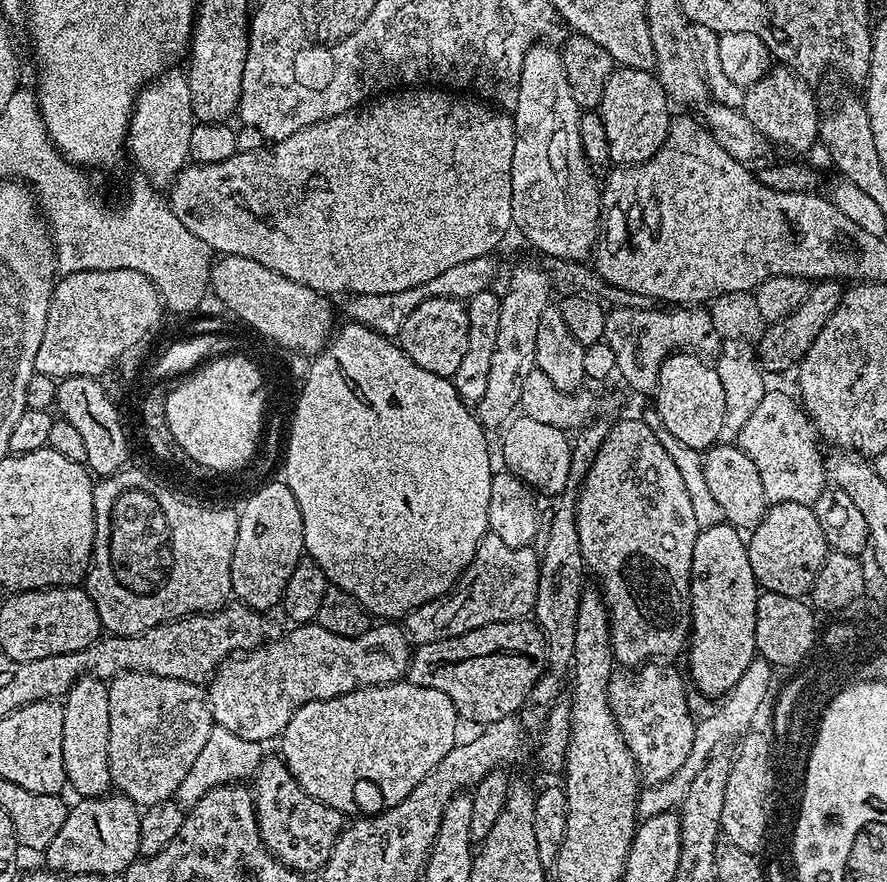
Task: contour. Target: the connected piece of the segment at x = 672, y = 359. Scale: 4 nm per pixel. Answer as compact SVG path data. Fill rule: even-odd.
M673 352L667 356L656 380L654 399L656 413L662 418L666 430L670 430L682 446L707 450L725 435L725 391L715 367L707 359L691 352Z

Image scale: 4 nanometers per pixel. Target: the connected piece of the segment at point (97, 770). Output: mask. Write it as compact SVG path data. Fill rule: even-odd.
M81 676L74 682L67 696L63 697L64 717L62 718L62 762L68 779L67 787L73 788L80 798L103 796L113 787L110 778L108 747L110 746L110 698L108 684L98 676Z

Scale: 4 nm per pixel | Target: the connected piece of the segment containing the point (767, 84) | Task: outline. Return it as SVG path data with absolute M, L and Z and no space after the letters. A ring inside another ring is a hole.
M773 66L745 91L742 113L765 141L773 140L778 147L789 148L792 152L804 152L812 143L817 143L821 117L821 113L816 112L816 100L808 88L811 88L809 81L802 79L797 72Z

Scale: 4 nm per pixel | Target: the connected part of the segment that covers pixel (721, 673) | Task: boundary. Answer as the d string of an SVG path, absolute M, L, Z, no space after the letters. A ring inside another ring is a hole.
M721 522L710 526L709 528L702 528L698 534L698 538L694 542L694 558L692 559L692 635L688 641L688 646L686 649L686 657L688 656L688 670L686 669L687 675L690 677L692 675L692 680L696 683L696 688L704 696L720 696L719 698L727 697L728 693L731 692L732 687L738 682L738 678L742 678L742 674L746 674L746 666L750 666L750 662L757 659L758 653L756 650L756 639L754 638L754 622L756 621L756 597L758 595L758 585L756 579L754 578L754 570L750 570L750 558L748 557L748 545L746 543L745 537L742 535L741 529L737 528L735 524L730 524L727 522Z

